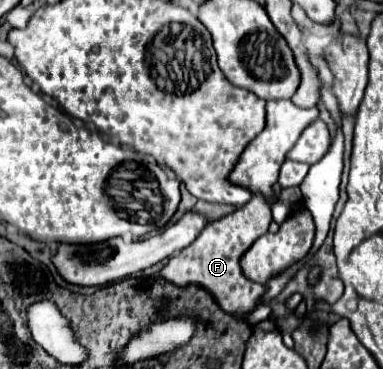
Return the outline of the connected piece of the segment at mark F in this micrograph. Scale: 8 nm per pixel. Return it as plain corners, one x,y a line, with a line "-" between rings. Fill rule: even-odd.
253,196
247,202
247,206
241,206
235,212
209,222
191,246
183,248
181,252
169,258
169,262
163,266
159,276
179,286
195,282
207,288
215,296
221,310
227,314
251,312
257,306
257,300
265,292
265,288
263,284
255,284
243,274
239,266
239,258
253,246
253,242
259,236
267,232
269,224
271,224
271,208
267,206
267,200

